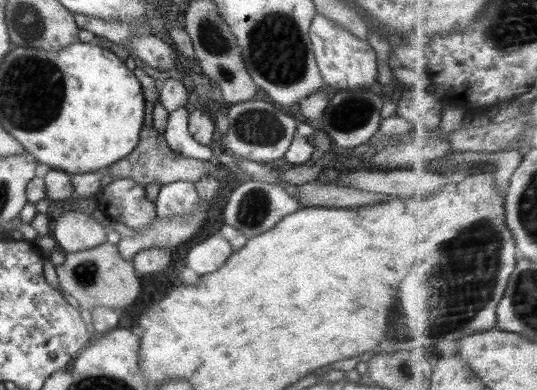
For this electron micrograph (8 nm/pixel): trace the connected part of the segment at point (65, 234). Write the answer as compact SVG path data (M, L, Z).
M77 210L64 211L55 220L51 236L65 254L77 253L107 241L105 229L93 216Z

